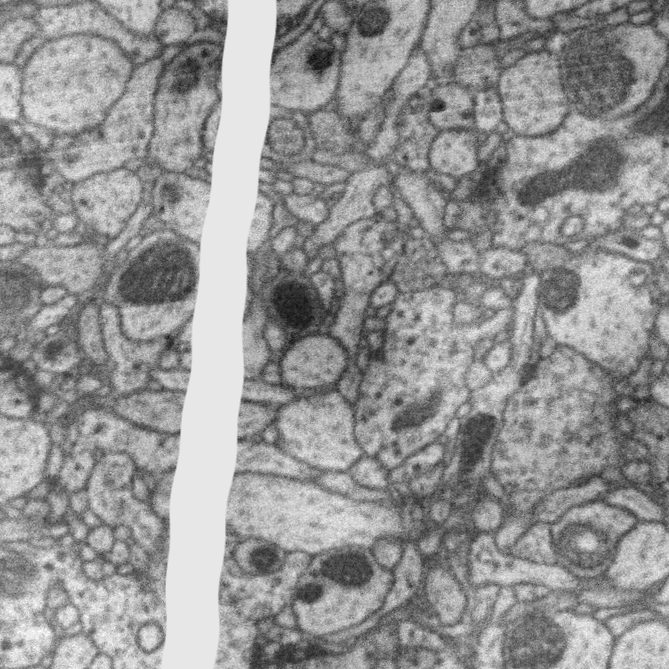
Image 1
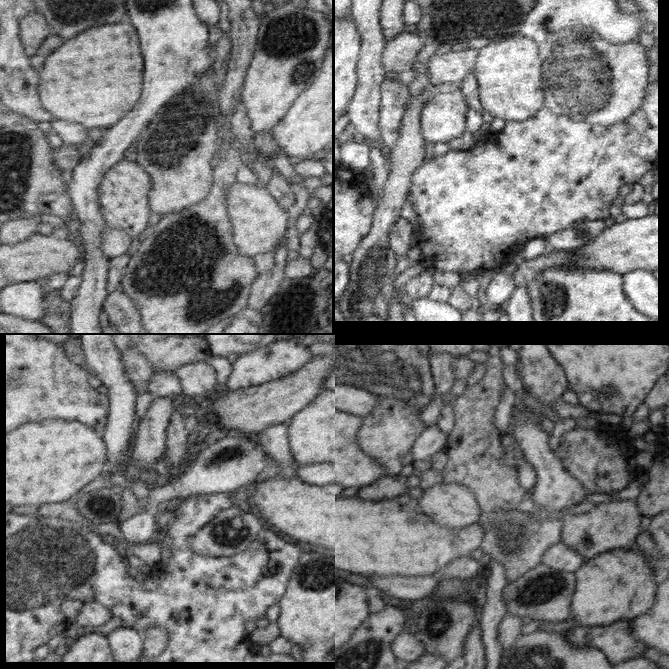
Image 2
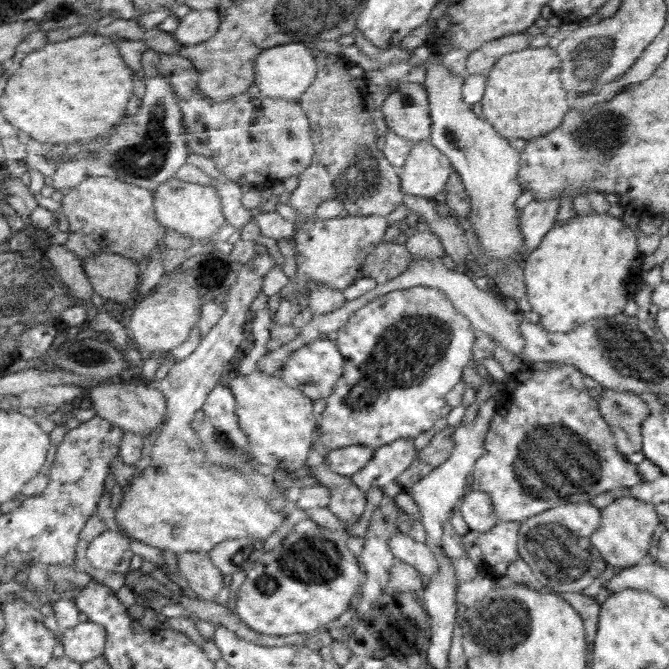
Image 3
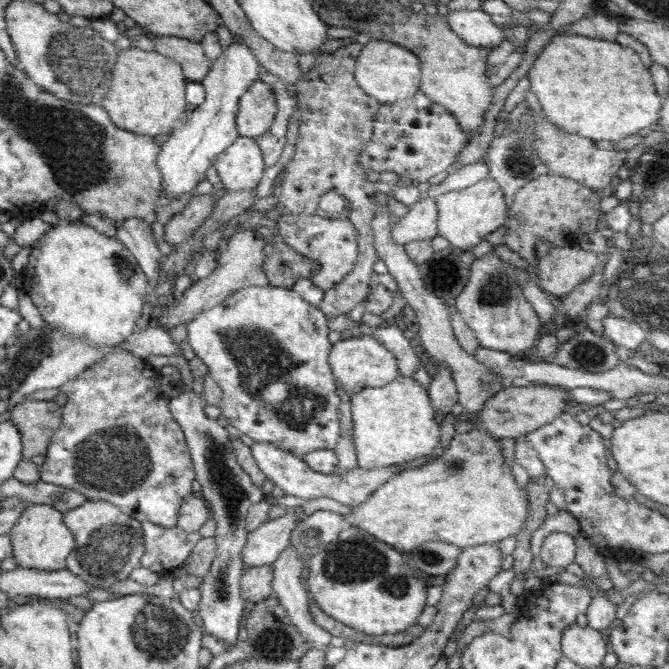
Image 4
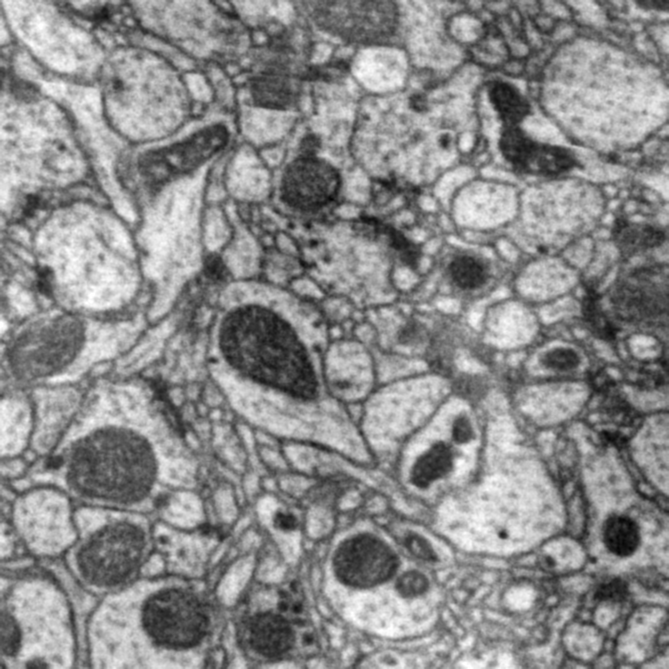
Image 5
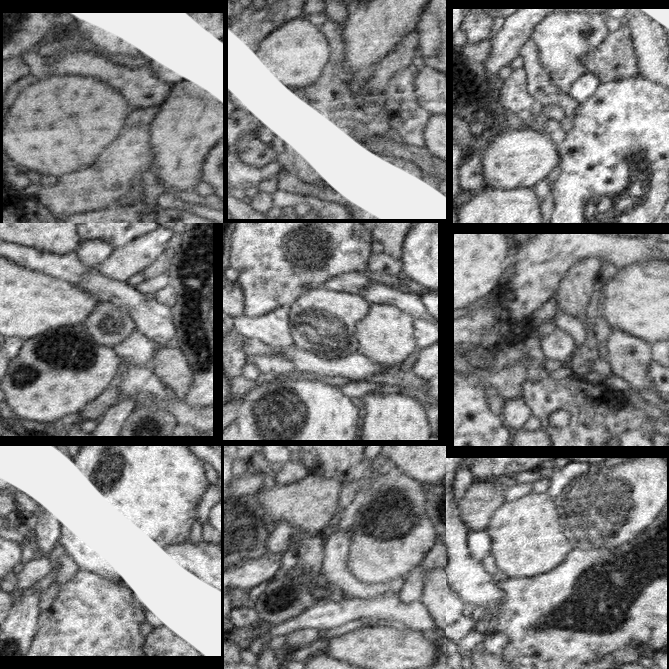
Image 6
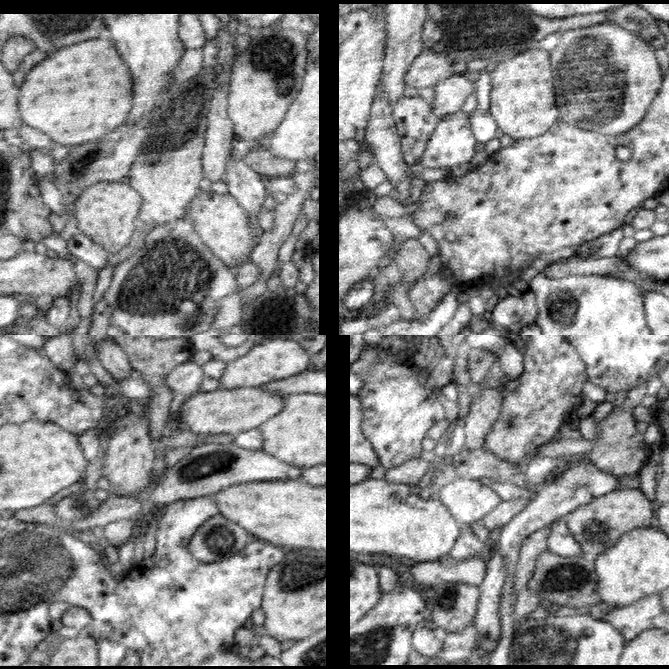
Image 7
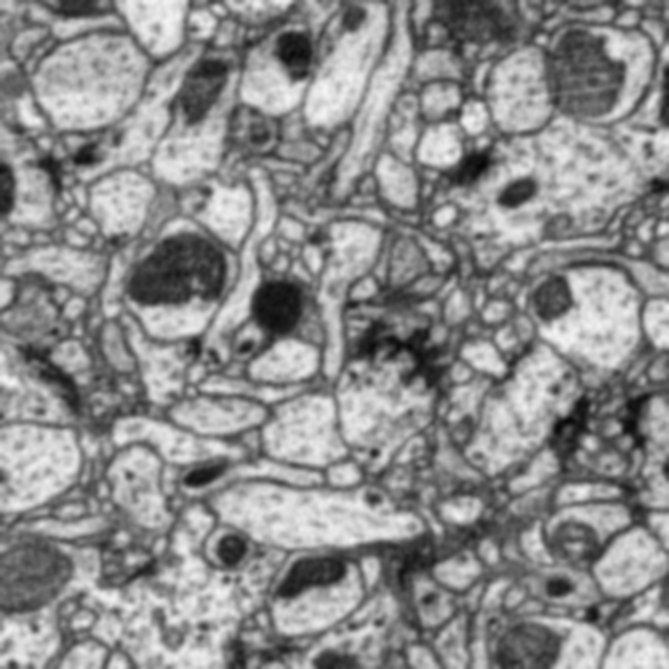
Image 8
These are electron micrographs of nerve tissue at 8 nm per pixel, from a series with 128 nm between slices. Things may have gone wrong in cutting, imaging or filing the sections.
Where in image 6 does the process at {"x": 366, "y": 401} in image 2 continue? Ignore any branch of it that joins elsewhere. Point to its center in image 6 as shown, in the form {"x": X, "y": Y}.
{"x": 326, "y": 614}

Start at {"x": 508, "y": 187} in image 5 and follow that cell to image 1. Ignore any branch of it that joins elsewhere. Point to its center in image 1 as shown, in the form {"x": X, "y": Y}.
{"x": 198, "y": 211}

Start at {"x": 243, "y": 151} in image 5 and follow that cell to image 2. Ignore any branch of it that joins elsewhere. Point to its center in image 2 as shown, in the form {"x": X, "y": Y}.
{"x": 445, "y": 118}

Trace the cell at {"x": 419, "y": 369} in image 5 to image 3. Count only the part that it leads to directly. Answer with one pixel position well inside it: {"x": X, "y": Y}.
{"x": 489, "y": 315}

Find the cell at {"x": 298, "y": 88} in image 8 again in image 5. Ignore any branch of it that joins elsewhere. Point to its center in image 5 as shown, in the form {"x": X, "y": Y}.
{"x": 378, "y": 70}

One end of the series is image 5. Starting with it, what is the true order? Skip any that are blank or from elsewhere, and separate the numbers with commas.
5, 3, 4, 6, 1, 8, 7, 2

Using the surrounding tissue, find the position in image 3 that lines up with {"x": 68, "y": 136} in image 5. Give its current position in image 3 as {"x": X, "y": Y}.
{"x": 600, "y": 136}

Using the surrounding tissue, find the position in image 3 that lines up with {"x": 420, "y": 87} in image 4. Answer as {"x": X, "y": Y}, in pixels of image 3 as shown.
{"x": 248, "y": 87}

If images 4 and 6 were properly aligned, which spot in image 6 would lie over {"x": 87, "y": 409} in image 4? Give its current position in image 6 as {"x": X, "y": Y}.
{"x": 119, "y": 636}

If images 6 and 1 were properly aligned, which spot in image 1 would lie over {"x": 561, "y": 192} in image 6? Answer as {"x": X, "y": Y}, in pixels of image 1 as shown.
{"x": 362, "y": 397}

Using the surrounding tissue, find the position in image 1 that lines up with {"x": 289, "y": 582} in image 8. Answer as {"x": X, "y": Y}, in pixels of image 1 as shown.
{"x": 319, "y": 586}

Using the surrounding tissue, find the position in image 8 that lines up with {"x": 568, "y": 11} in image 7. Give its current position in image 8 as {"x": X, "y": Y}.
{"x": 564, "y": 8}

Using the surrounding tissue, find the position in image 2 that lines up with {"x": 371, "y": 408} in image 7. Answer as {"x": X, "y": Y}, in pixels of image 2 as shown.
{"x": 356, "y": 423}

